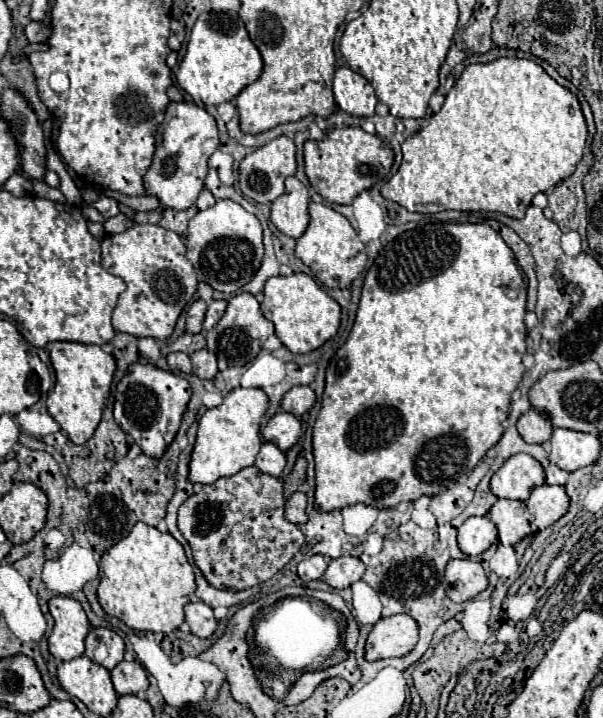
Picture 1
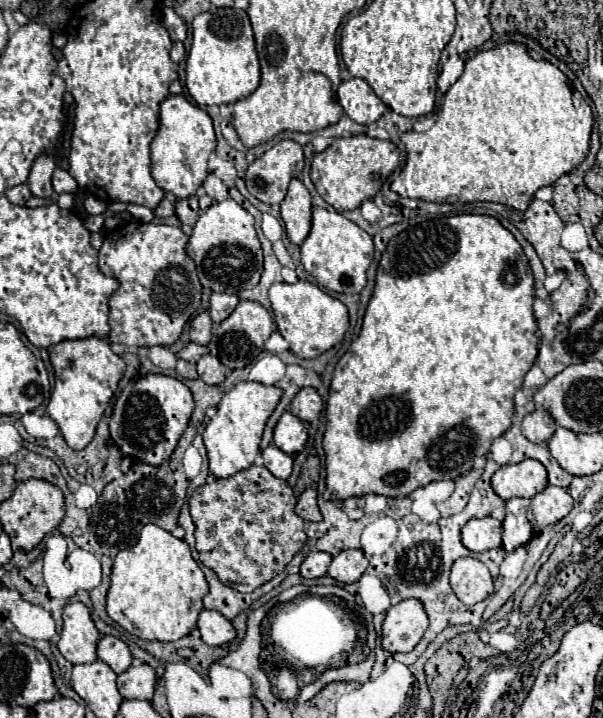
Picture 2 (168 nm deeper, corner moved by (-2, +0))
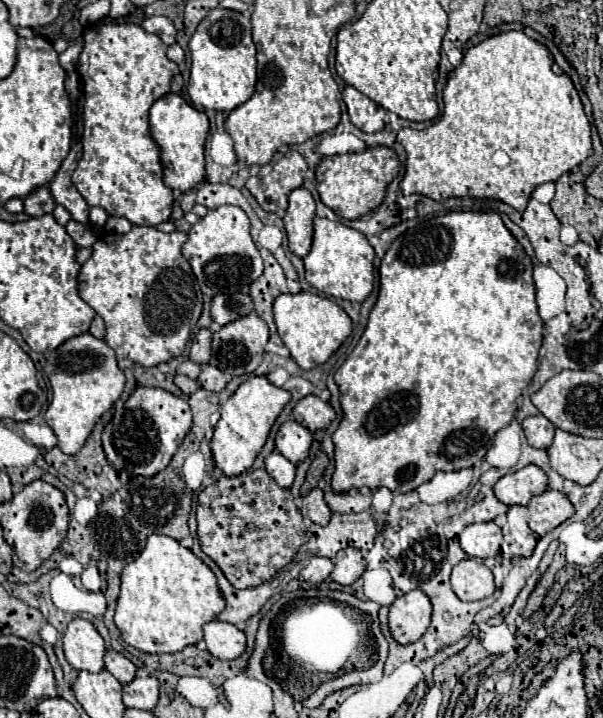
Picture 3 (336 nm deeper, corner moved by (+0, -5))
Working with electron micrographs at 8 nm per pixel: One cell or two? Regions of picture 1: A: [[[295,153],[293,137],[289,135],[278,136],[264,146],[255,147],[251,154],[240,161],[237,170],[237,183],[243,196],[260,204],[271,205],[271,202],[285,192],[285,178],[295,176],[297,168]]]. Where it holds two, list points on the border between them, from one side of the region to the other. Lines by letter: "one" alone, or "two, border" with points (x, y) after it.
A: one

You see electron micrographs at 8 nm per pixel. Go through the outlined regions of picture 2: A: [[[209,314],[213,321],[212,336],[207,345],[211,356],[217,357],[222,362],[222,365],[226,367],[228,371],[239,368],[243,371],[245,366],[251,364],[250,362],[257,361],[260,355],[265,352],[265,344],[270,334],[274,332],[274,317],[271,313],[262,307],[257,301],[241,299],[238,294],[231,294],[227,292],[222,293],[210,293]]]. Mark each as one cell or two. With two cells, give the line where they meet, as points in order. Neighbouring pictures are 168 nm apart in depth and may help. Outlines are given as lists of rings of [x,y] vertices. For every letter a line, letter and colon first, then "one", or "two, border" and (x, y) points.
A: two, border (241, 299), (225, 318), (213, 325)

